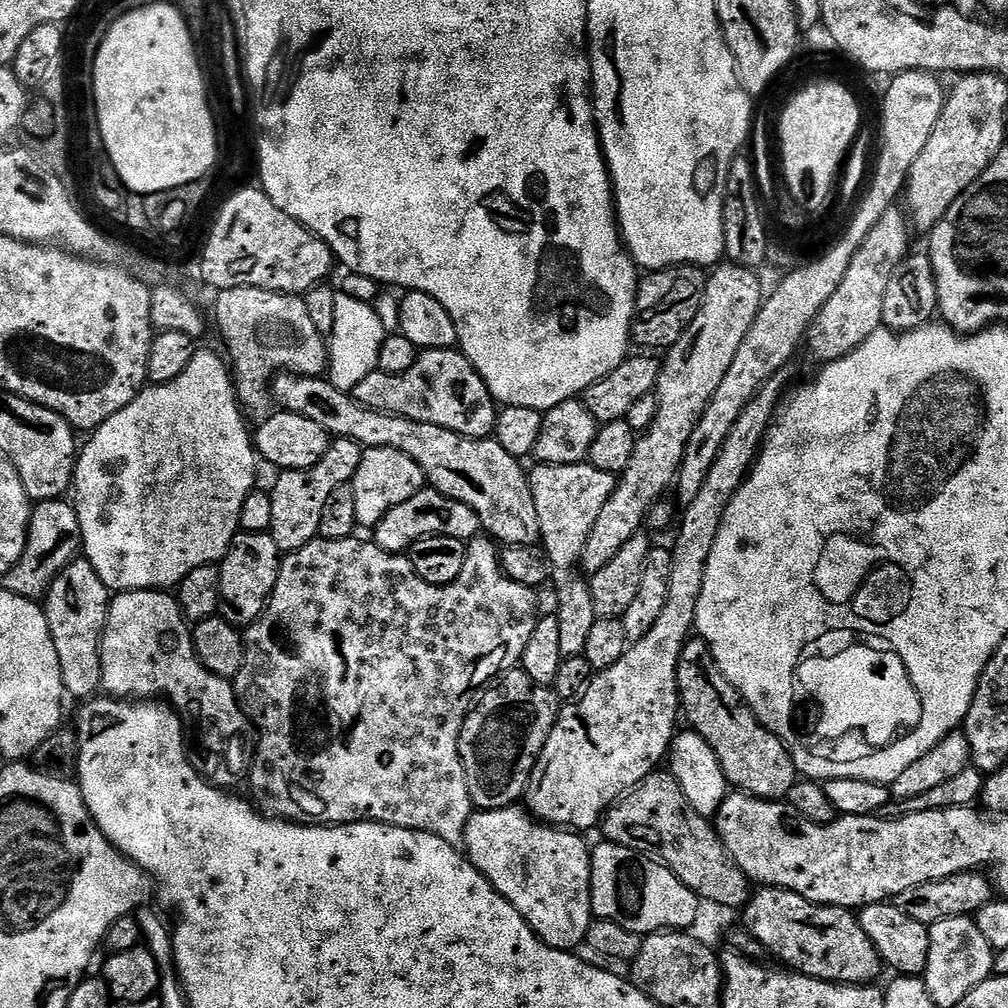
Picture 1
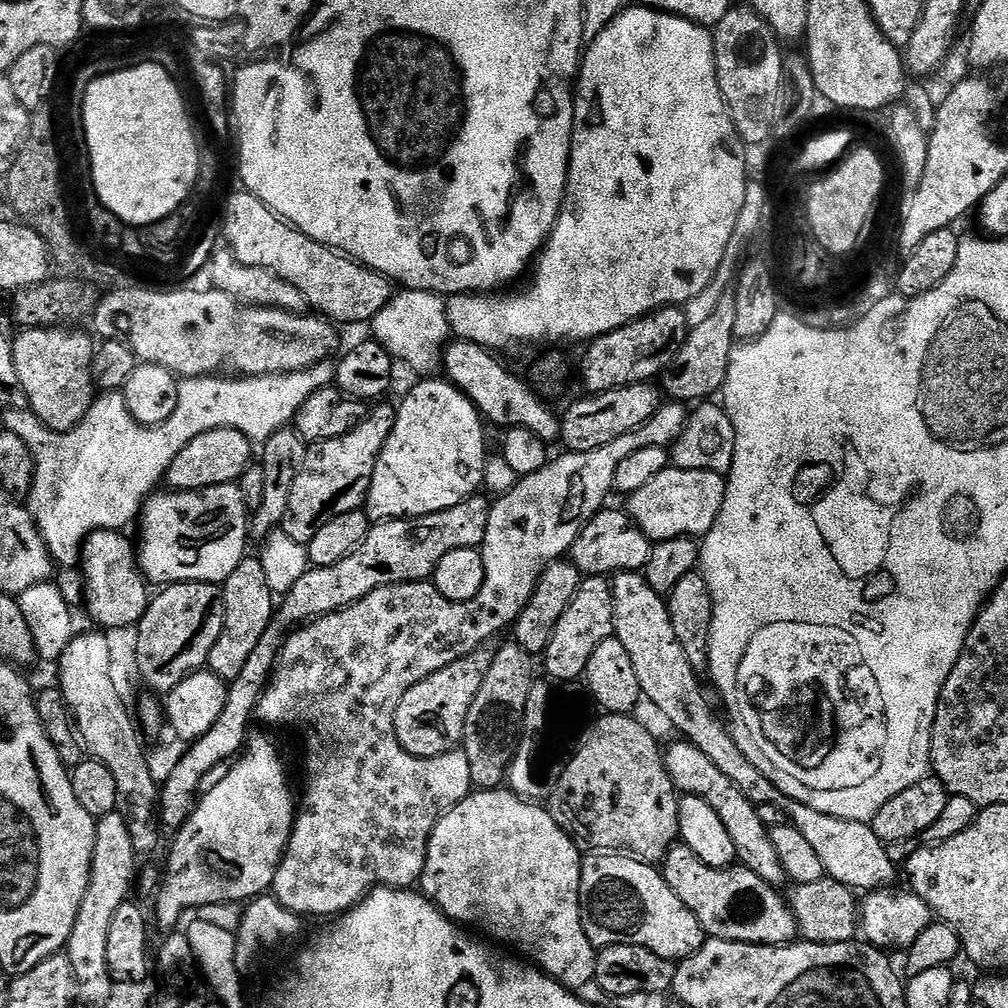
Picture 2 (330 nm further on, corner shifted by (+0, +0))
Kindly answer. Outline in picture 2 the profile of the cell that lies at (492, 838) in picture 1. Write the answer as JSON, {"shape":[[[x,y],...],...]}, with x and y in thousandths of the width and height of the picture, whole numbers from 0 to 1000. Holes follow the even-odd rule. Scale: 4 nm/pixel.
{"shape":[[[472,784],[440,807],[431,819],[415,881],[445,913],[465,922],[477,921],[481,930],[489,929],[521,944],[529,957],[558,979],[573,982],[591,970],[593,943],[581,931],[575,910],[576,852],[571,834],[554,819],[539,797],[519,794],[506,784]]]}

